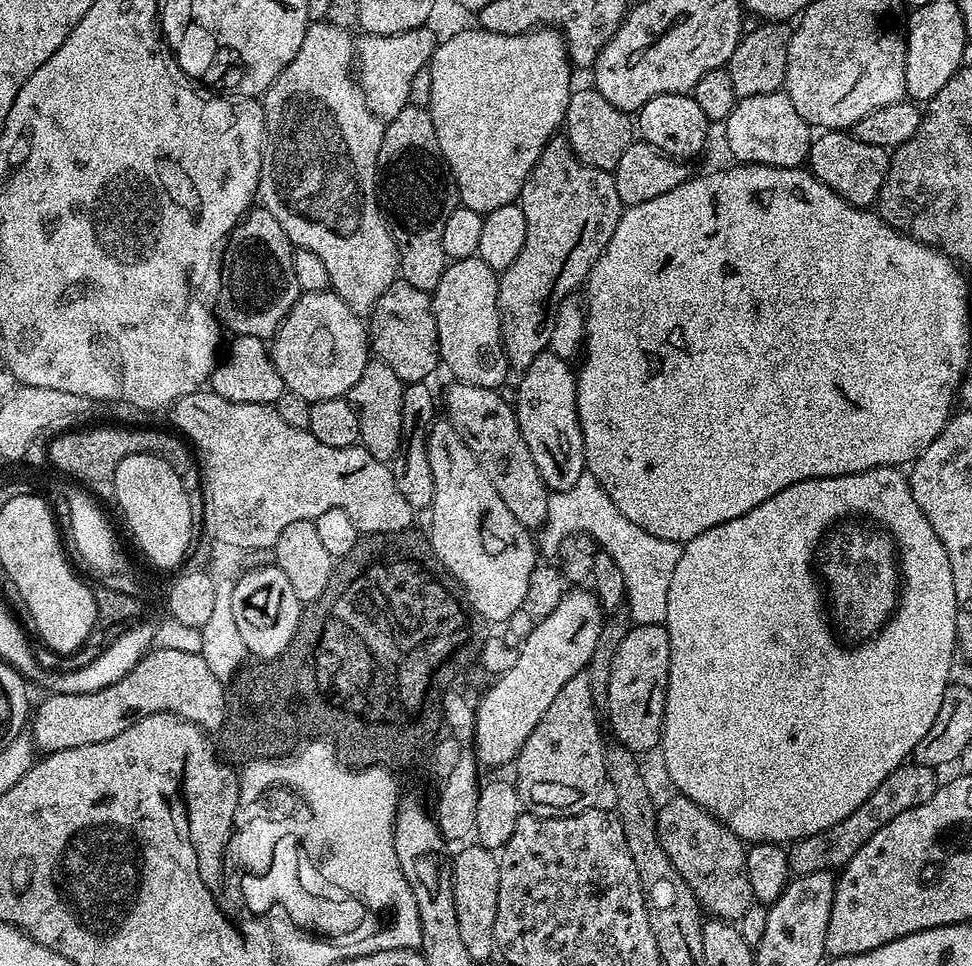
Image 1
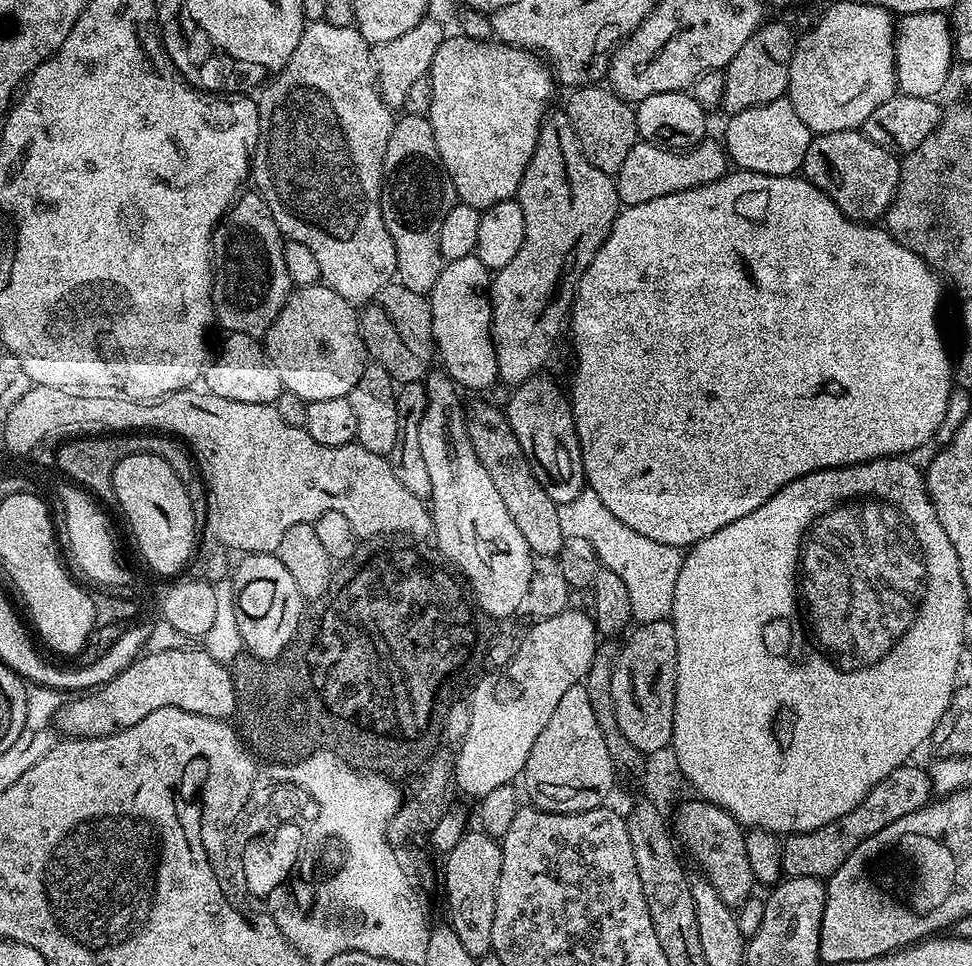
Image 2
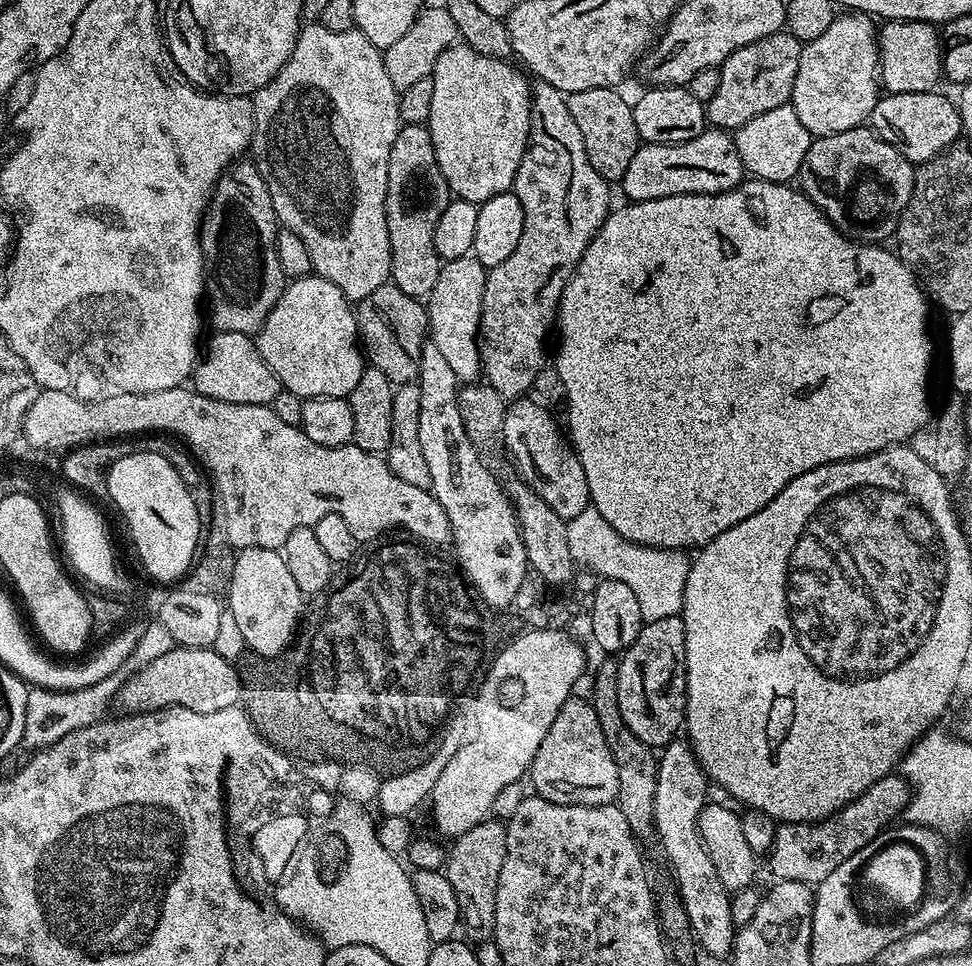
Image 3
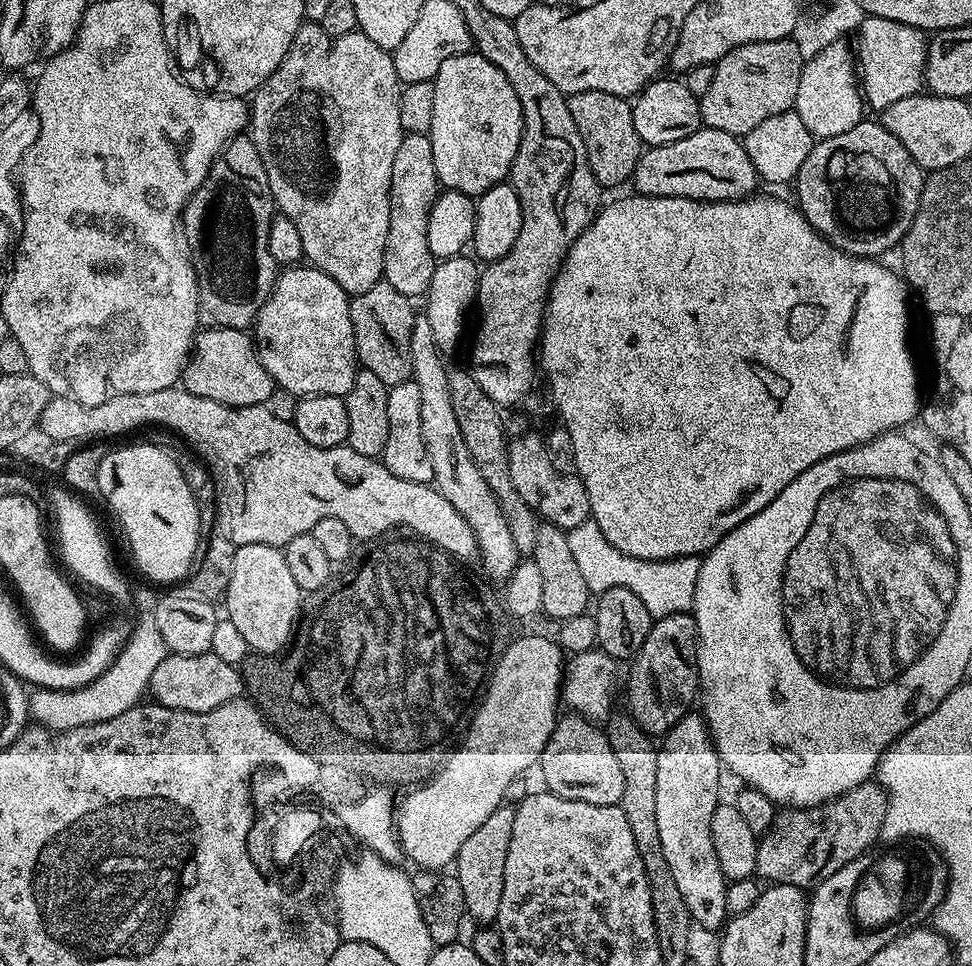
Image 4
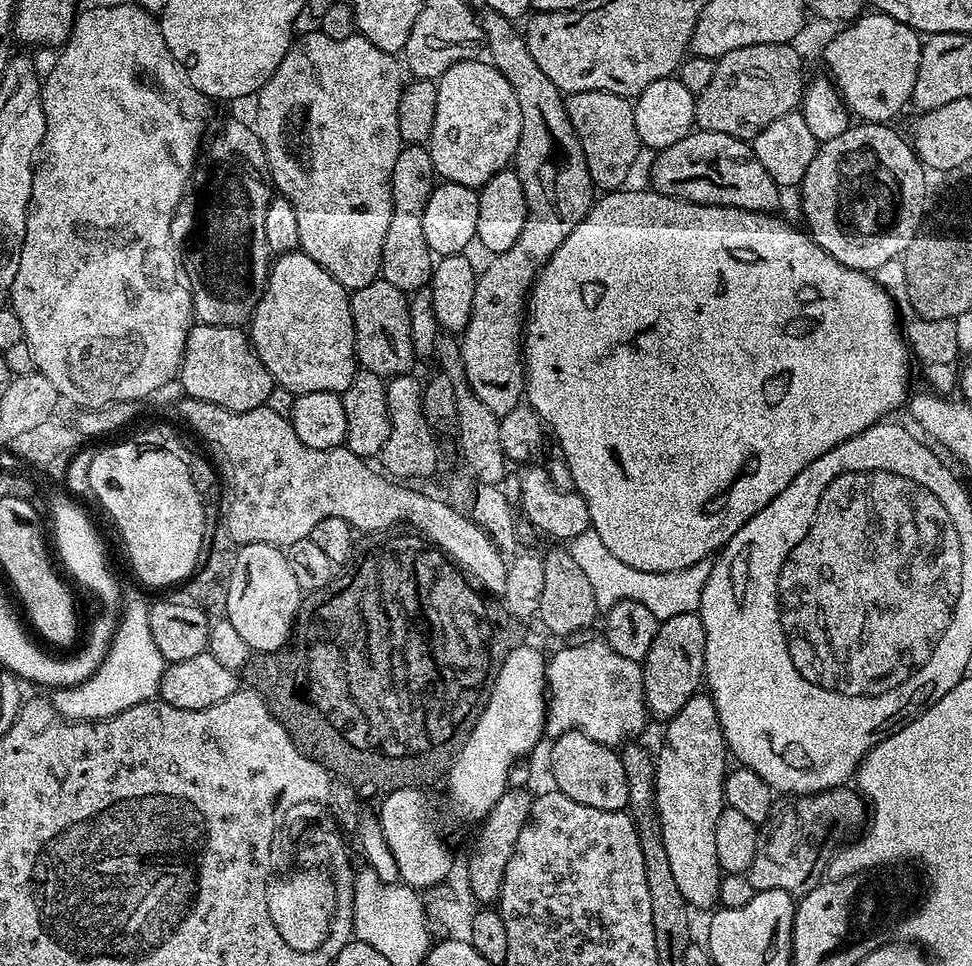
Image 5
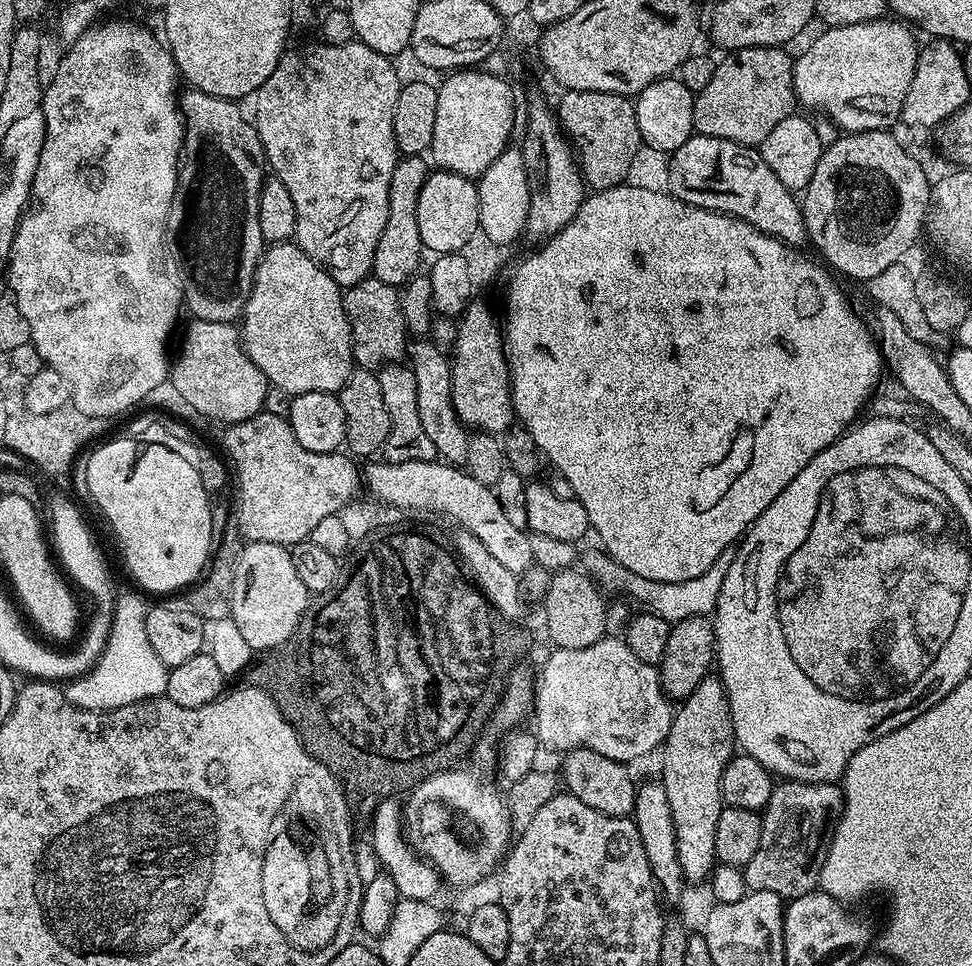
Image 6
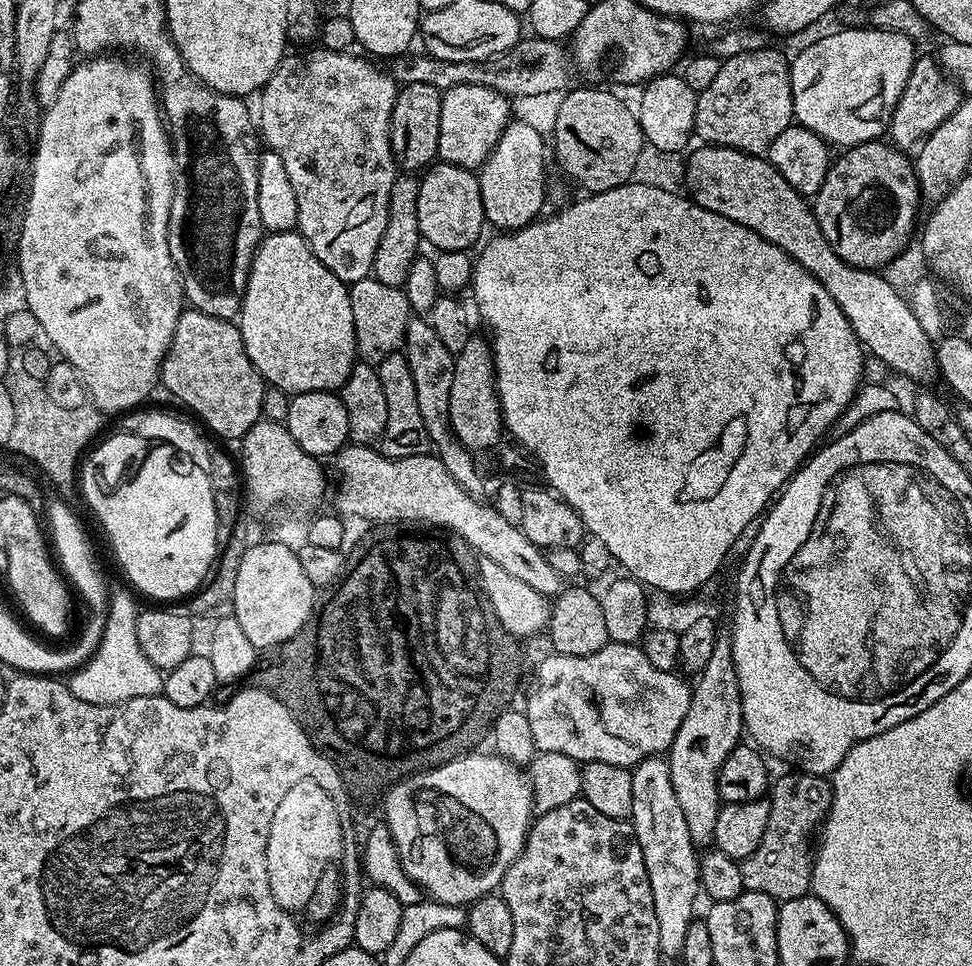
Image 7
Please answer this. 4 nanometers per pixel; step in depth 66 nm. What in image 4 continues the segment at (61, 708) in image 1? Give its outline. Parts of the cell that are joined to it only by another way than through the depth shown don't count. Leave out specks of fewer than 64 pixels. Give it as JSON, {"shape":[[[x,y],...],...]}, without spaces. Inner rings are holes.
{"shape":[[[203,652],[193,656],[173,656],[169,654],[158,667],[148,683],[147,695],[155,703],[187,712],[209,712],[231,700],[241,699],[245,691],[241,669],[230,662],[222,662],[213,652]]]}

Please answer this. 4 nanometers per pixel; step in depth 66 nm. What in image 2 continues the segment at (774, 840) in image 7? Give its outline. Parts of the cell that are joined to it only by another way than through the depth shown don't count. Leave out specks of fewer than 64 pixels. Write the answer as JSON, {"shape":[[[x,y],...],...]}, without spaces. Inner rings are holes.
{"shape":[[[909,762],[898,766],[898,770],[890,770],[850,814],[842,814],[834,822],[826,826],[818,826],[818,830],[809,832],[793,832],[784,840],[782,850],[783,875],[785,877],[801,876],[802,878],[818,878],[824,880],[832,876],[866,838],[878,834],[878,830],[886,830],[890,822],[898,822],[898,818],[906,818],[906,814],[914,814],[914,810],[924,807],[933,799],[934,793],[930,787],[930,776],[916,765],[916,762]]]}

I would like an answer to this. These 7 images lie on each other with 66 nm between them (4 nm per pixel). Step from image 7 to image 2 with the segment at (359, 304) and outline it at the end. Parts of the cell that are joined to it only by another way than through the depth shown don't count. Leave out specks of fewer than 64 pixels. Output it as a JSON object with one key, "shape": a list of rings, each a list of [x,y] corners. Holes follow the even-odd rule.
{"shape":[[[399,282],[382,286],[374,298],[363,305],[359,313],[360,337],[364,340],[367,355],[380,364],[400,384],[423,381],[434,364],[432,315],[424,296],[406,290]]]}

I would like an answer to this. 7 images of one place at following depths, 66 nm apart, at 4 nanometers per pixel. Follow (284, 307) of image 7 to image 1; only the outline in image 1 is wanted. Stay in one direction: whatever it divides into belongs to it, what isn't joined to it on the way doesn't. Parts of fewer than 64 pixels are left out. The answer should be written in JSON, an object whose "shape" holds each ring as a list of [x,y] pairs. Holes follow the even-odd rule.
{"shape":[[[331,290],[301,294],[270,344],[272,361],[282,374],[285,389],[310,402],[347,397],[370,359],[370,332],[360,320]]]}

